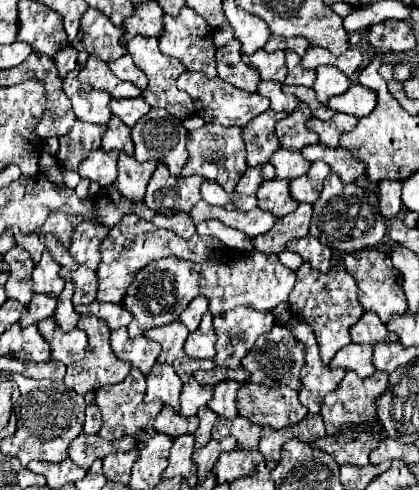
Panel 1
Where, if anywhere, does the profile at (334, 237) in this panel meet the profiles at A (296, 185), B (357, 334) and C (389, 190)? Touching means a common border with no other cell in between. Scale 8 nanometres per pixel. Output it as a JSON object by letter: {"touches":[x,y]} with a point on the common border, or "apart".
{"A":{"touches":[322,187]},"B":"apart","C":{"touches":[378,207]}}

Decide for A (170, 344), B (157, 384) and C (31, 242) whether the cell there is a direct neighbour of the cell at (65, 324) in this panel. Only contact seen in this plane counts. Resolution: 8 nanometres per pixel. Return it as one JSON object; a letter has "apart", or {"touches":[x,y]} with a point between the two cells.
{"A":"apart","B":"apart","C":"apart"}

